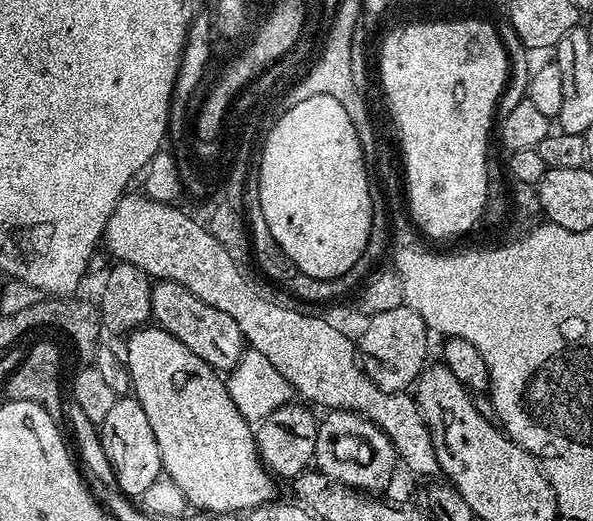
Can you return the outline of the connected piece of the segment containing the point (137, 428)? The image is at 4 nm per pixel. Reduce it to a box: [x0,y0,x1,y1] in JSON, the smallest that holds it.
[99,395,162,499]

